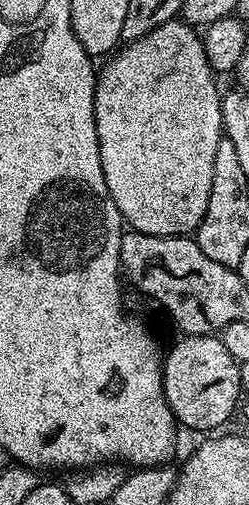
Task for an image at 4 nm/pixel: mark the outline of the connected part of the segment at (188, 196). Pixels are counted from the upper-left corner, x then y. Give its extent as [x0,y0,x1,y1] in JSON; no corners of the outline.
[94,18,224,236]

